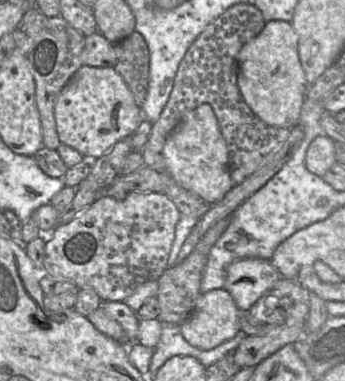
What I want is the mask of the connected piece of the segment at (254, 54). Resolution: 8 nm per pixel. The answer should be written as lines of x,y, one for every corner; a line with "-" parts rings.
271,20
238,54
238,86
252,111
266,124
292,128
298,125
310,87
298,53
298,35
291,22

